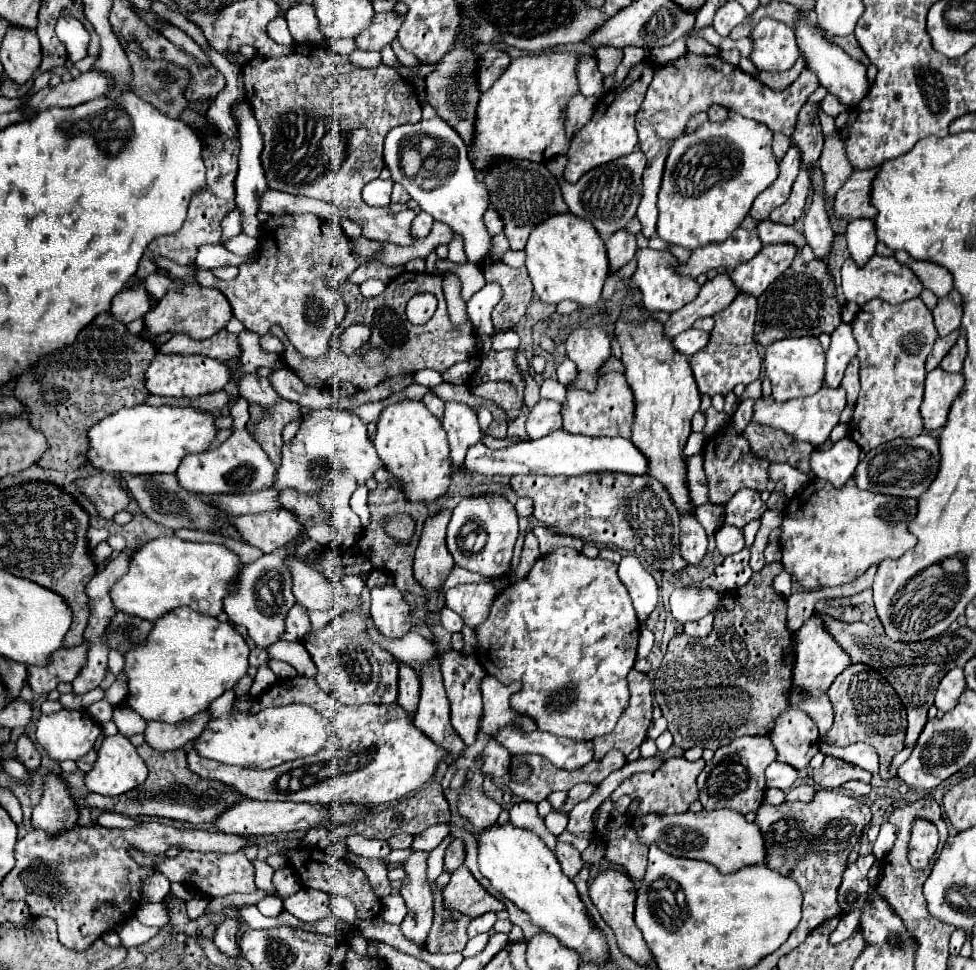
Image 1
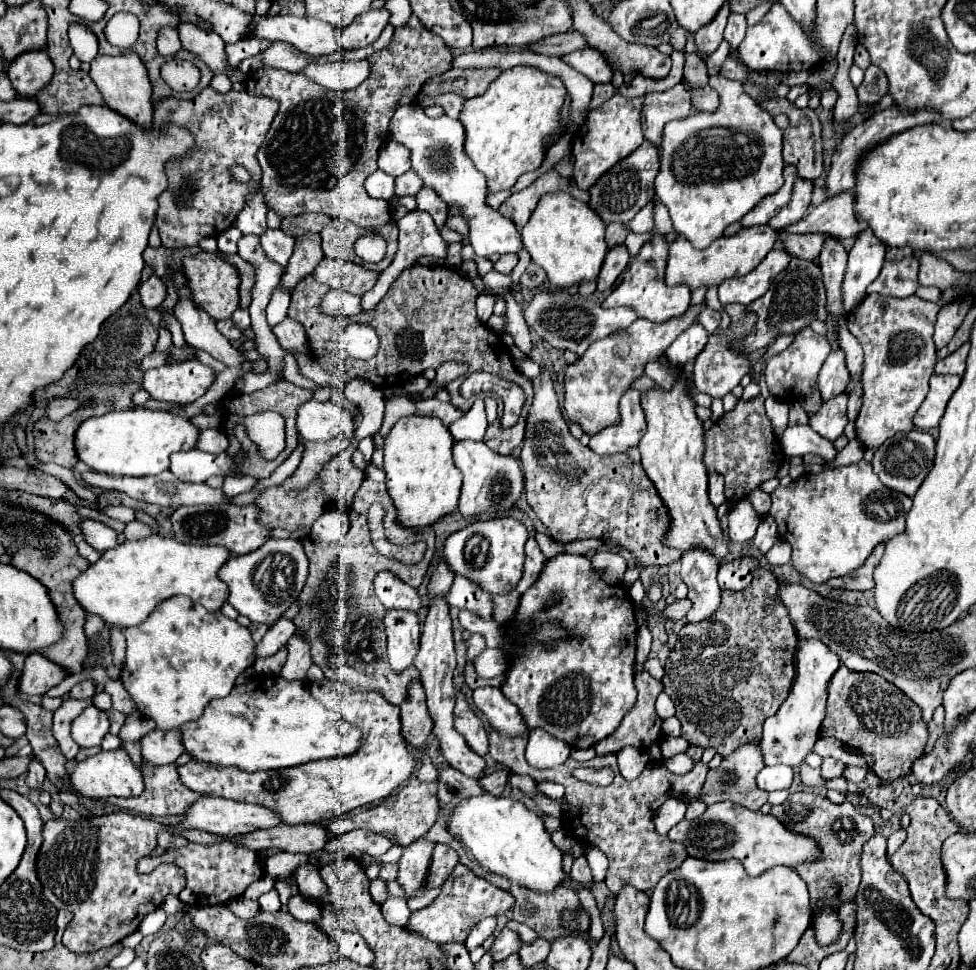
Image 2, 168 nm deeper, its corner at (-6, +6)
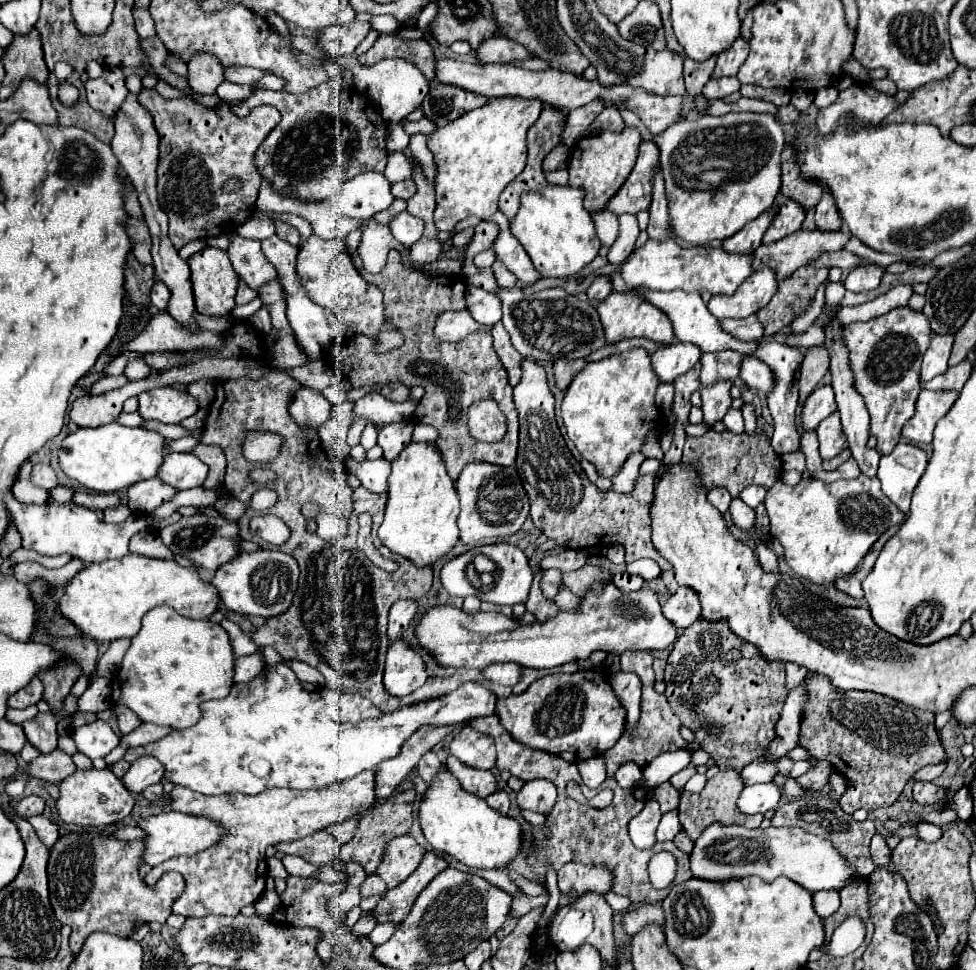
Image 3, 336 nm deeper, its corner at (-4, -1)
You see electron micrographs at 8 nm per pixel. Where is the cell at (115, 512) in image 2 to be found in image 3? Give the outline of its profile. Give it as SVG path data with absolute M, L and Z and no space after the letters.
M118 505L118 507L108 507L104 509L104 521L106 523L122 523L132 515L132 511L126 505Z

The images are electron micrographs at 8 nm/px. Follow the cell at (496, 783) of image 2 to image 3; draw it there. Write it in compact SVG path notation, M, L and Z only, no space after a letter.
M496 791L494 795L490 795L490 797L486 799L486 803L488 803L492 809L500 811L502 815L506 815L508 809L510 809L510 797L508 797L506 791Z

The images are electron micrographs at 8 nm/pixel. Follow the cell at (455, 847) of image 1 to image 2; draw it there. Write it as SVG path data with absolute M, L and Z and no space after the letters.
M438 844L434 848L434 854L432 854L432 864L430 864L430 876L428 876L428 882L426 886L428 888L436 888L440 884L446 882L446 878L452 874L454 866L460 862L456 850L448 844Z

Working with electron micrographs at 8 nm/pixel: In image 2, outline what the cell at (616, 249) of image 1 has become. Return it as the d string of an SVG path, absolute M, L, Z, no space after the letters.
M618 244L614 248L610 248L606 260L604 260L604 266L598 274L598 290L608 290L616 280L618 276L626 270L630 262L630 254L628 254L628 248L624 244Z

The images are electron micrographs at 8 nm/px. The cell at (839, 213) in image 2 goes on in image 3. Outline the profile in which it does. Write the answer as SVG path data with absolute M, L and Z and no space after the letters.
M796 231L772 245L760 245L760 249L756 249L754 253L754 261L752 261L752 269L760 271L760 269L772 269L776 273L776 281L784 281L788 279L796 269L800 267L808 267L816 257L820 257L822 253L828 251L840 251L844 247L844 243L850 239L850 235L838 231L838 233L824 233L824 231Z

